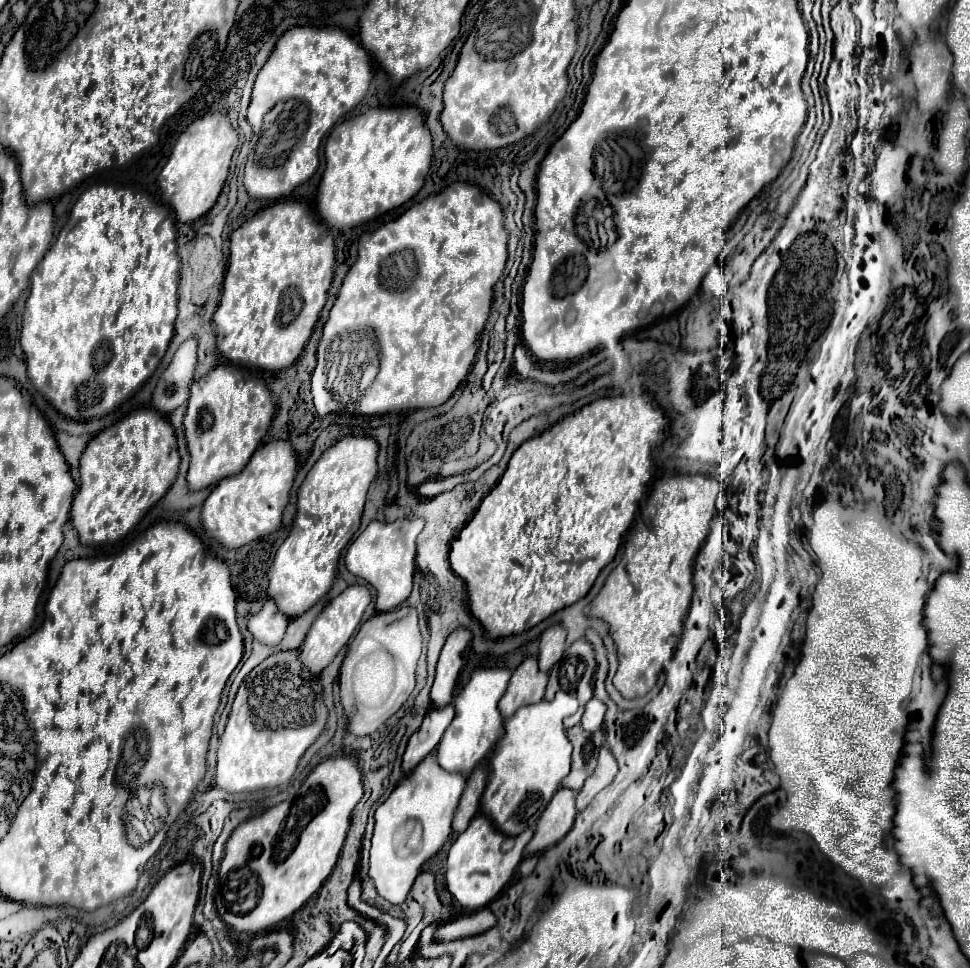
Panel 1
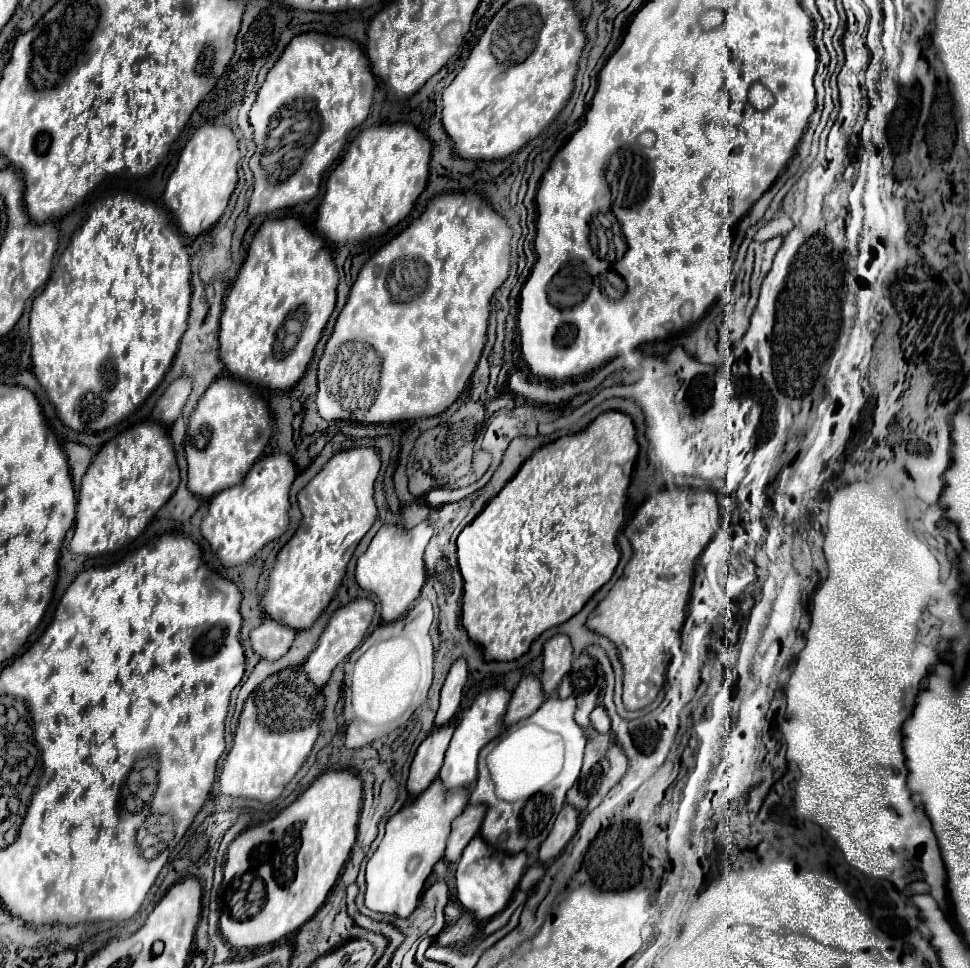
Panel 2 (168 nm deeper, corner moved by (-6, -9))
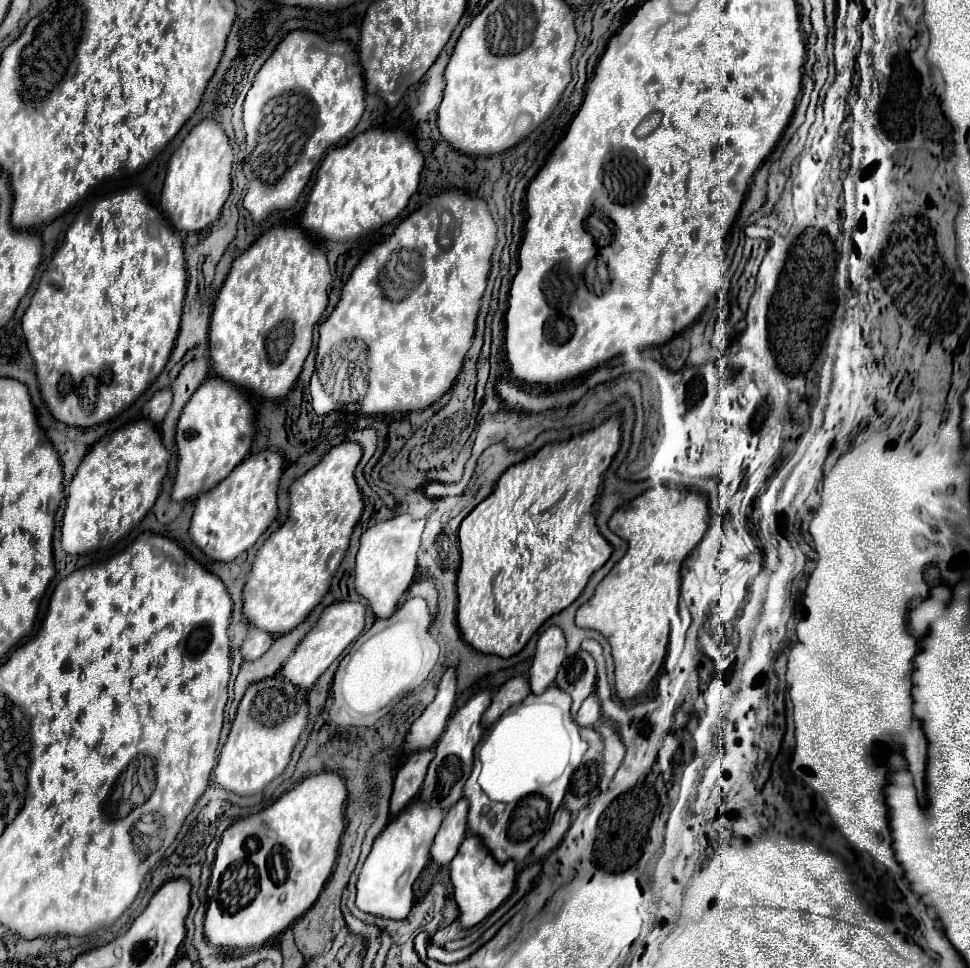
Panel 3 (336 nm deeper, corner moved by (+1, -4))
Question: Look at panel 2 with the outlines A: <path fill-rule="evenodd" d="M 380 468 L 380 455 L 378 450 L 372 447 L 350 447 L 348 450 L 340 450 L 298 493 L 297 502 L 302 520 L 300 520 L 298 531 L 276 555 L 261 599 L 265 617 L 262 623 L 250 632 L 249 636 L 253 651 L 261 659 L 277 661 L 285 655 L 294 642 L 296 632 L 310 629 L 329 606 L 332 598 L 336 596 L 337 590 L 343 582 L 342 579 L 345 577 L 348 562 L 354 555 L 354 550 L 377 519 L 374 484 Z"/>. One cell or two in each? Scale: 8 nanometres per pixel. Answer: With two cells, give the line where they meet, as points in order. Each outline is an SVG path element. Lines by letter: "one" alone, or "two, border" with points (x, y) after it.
A: two, border (265, 616), (270, 616), (297, 631)

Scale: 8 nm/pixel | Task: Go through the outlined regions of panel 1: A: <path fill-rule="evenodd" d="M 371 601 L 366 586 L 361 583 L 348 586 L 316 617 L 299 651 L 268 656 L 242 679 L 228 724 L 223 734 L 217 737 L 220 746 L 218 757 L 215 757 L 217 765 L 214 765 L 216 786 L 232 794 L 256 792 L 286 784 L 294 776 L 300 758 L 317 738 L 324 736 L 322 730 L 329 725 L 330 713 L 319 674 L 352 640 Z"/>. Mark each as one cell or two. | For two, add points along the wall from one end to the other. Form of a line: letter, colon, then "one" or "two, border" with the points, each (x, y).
A: two, border (299, 651), (299, 659), (310, 671), (318, 675)

